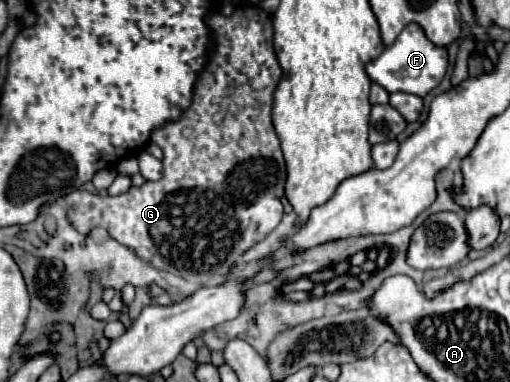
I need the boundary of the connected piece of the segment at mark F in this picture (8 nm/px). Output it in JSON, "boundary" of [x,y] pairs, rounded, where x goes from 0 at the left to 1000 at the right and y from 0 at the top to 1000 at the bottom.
{"boundary":[[[814,63],[794,68],[794,79],[782,89],[782,99],[771,110],[771,120],[755,126],[751,141],[720,168],[720,194],[724,204],[751,225],[759,241],[798,241],[798,246],[818,246],[833,251],[849,230],[857,230],[876,188],[876,131],[849,120],[829,79]]]}

